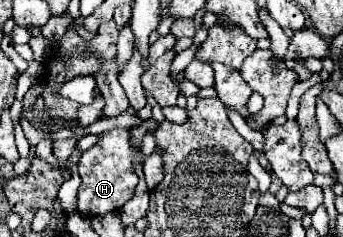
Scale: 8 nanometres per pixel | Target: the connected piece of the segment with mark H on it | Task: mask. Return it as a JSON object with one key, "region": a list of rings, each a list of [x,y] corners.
{"region":[[[110,129],[98,135],[98,143],[82,153],[78,161],[78,173],[80,173],[80,189],[76,199],[76,211],[88,219],[102,217],[110,211],[120,209],[126,201],[134,197],[138,175],[134,171],[134,163],[144,163],[144,155],[140,149],[134,149],[130,143],[130,129]]]}

